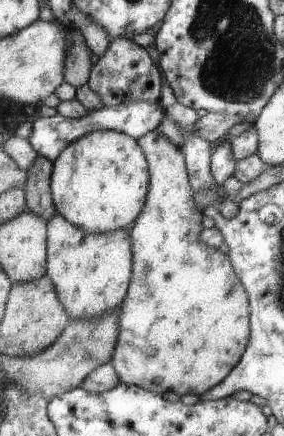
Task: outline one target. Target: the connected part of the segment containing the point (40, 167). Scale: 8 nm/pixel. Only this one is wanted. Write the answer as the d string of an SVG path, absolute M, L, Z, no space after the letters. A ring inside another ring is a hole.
M40 154L36 165L29 169L30 179L26 186L30 211L52 221L59 214L53 192L55 161Z

